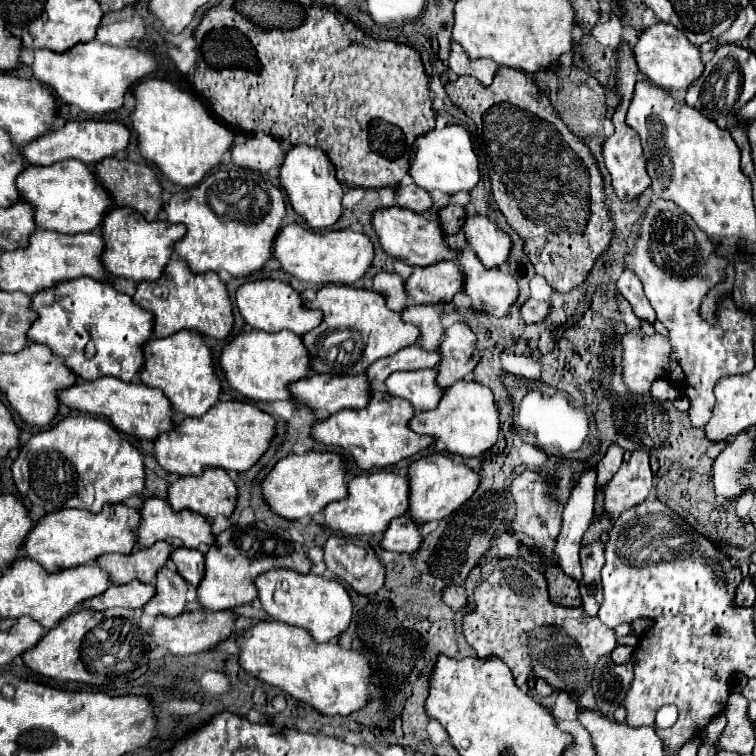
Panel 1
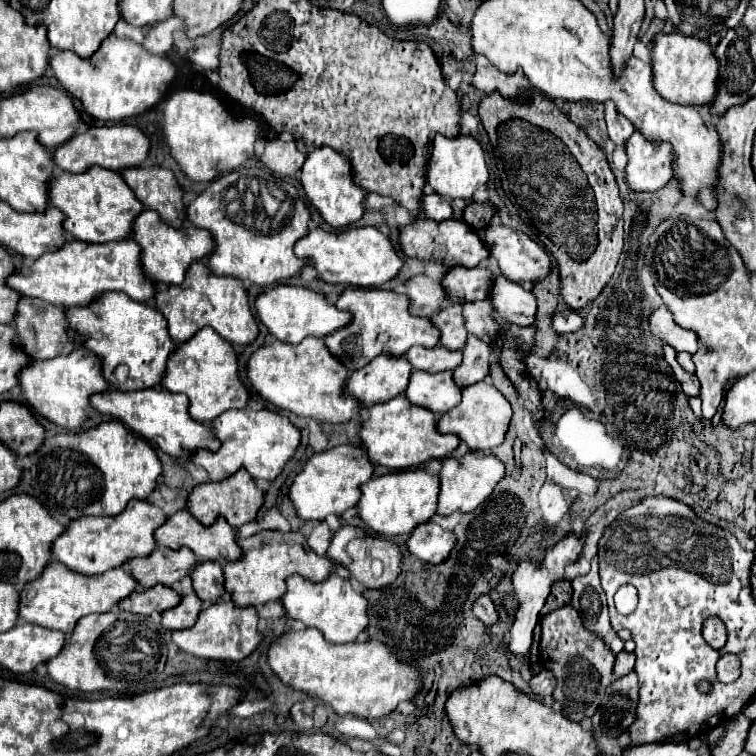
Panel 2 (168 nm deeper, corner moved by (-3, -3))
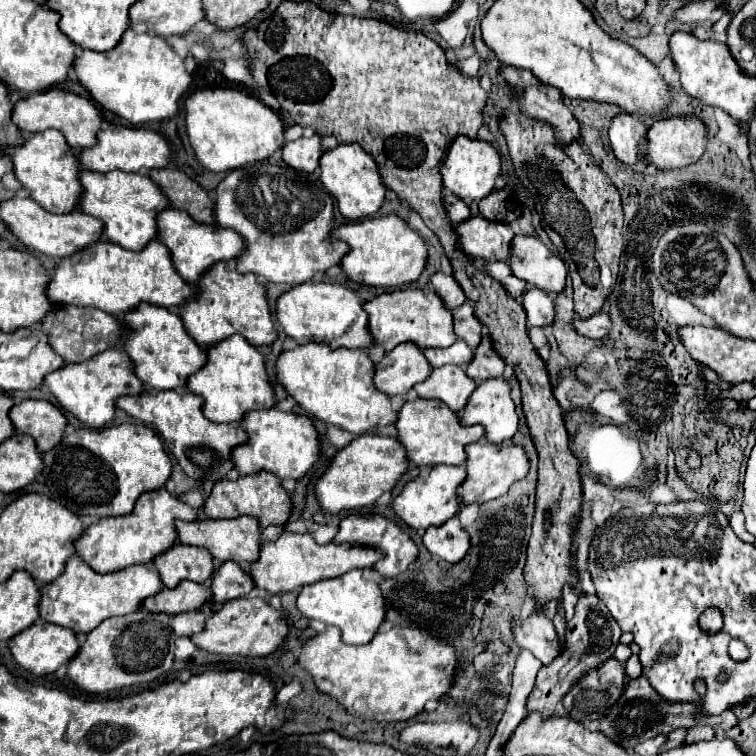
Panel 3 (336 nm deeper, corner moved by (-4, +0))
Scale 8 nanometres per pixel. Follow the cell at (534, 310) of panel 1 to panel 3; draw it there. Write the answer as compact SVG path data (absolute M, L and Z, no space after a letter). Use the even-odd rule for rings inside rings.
M600 312L598 316L592 316L590 320L576 320L574 328L578 330L578 334L586 336L586 338L598 338L598 340L606 340L610 336L610 316Z

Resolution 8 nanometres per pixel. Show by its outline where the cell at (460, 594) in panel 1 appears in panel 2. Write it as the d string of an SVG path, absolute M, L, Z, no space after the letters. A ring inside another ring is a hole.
M481 595L475 603L473 603L473 615L477 619L481 619L485 625L491 625L497 621L497 611L495 605L491 603L491 599L487 595Z

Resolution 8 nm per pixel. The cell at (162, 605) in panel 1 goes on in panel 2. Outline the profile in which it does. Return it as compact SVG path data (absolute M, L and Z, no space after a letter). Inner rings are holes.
M187 593L181 597L177 607L161 613L161 625L171 631L193 627L199 611L201 611L201 599L195 593Z

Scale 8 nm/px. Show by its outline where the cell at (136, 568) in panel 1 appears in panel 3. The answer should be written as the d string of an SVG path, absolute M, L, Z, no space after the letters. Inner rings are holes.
M174 544L168 552L154 558L166 588L176 588L182 580L206 582L214 574L214 560L206 548Z

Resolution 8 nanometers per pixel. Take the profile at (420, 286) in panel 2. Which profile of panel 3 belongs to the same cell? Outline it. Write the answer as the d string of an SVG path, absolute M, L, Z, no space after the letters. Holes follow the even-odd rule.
M436 272L436 274L432 276L432 286L434 286L434 290L442 296L444 304L446 304L448 308L452 308L452 310L460 308L460 306L464 304L464 300L466 300L466 296L464 296L460 284L454 280L454 276L446 276L446 274L442 274L442 272Z

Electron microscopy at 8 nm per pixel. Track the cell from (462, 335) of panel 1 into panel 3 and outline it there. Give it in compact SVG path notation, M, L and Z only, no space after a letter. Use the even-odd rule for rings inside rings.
M484 334L480 346L474 350L474 360L466 366L466 374L476 382L484 382L488 378L502 376L504 366L504 360L494 352L490 336Z

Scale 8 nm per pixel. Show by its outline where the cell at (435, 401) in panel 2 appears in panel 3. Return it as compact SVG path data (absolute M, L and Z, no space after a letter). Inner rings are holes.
M442 366L436 368L428 380L420 382L414 386L414 390L418 392L420 398L436 398L442 400L446 406L450 406L450 410L460 412L470 394L476 390L476 382L470 380L464 372L462 366Z

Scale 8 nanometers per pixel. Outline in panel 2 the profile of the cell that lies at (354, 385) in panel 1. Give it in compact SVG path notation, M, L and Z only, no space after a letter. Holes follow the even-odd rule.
M381 355L377 359L373 359L369 365L365 365L363 369L359 371L353 371L345 383L345 395L351 395L353 399L357 399L359 403L363 405L375 405L375 403L385 403L393 397L397 397L399 393L405 391L407 387L407 381L409 381L409 373L411 373L411 367L409 363L405 363L403 357L387 357L387 355Z

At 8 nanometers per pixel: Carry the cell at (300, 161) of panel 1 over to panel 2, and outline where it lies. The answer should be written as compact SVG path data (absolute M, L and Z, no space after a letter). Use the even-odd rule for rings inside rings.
M317 147L317 149L307 153L299 181L305 189L309 203L317 209L317 213L321 215L321 219L327 225L345 227L345 225L351 225L357 219L361 219L365 191L353 183L351 165L349 165L347 157L339 155L337 151L333 151L329 147Z

